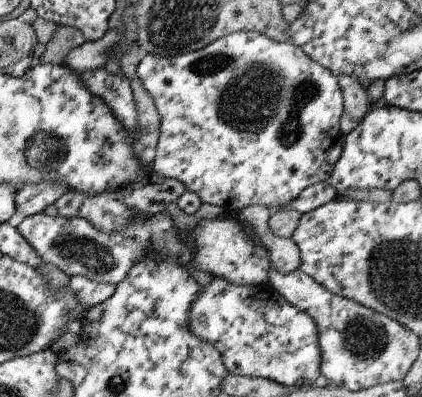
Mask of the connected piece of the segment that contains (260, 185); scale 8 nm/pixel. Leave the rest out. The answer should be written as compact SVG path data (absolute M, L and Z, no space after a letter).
M254 31L233 32L191 53L169 56L169 58L143 54L143 59L137 66L137 76L143 82L143 88L153 98L157 113L161 118L160 136L153 150L152 171L159 176L179 180L185 185L186 190L195 192L203 204L207 202L211 206L225 207L229 212L239 212L241 208L256 204L280 209L281 206L293 202L308 186L326 182L333 172L338 154L342 152L344 142L340 119L343 115L344 100L341 88L338 87L338 78L325 66L311 60L302 48L291 42L279 43L267 38L265 34Z

